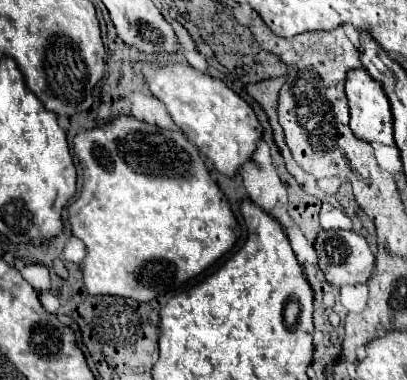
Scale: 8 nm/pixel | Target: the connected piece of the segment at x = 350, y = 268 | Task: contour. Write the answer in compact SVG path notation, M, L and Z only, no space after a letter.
M319 231L315 239L315 251L319 257L319 269L325 273L325 279L335 287L367 283L373 273L375 257L369 251L365 237L355 231Z

